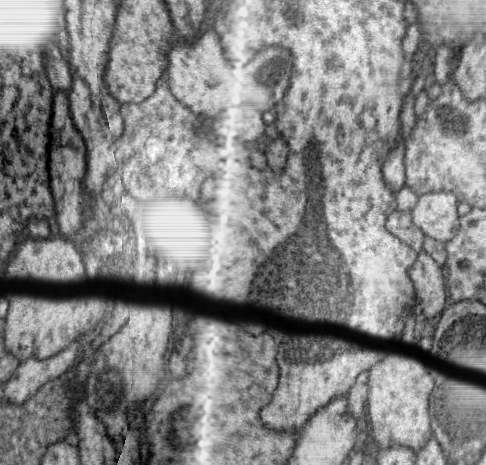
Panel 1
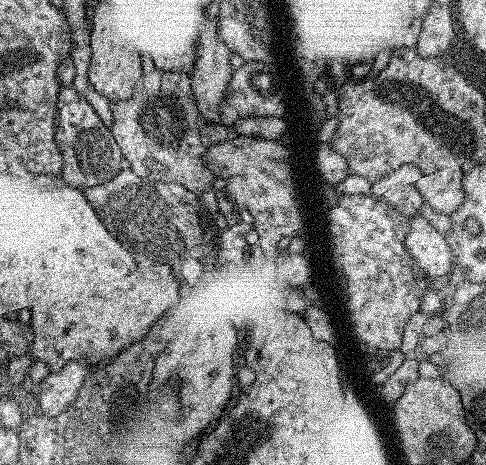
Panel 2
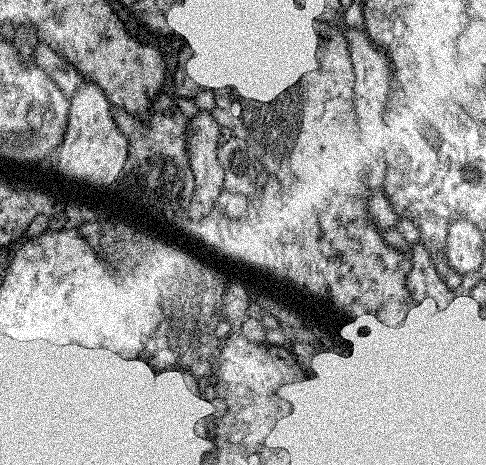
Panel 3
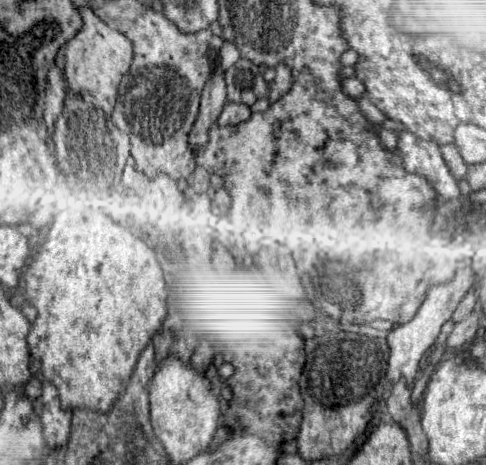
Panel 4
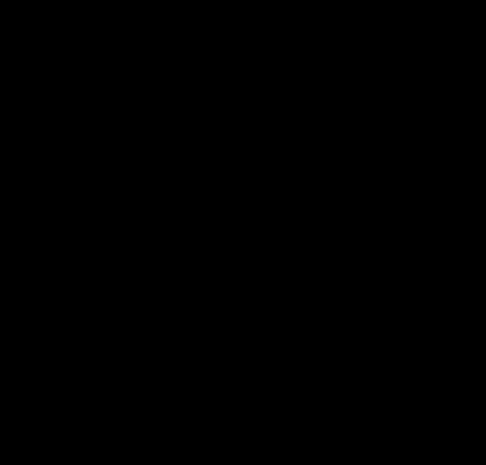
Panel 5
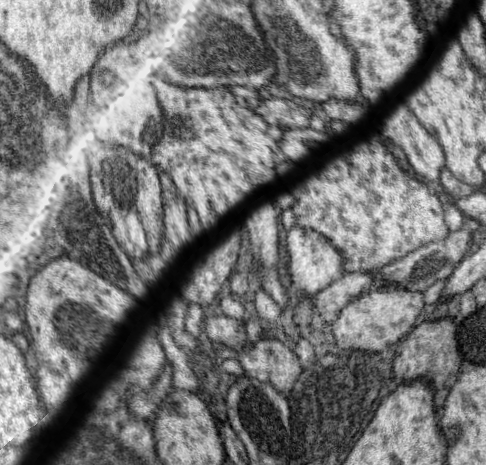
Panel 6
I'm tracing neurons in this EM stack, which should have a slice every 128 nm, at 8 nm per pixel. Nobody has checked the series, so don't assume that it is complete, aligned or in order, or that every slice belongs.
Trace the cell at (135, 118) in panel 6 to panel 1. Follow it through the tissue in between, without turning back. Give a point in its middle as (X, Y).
(145, 31)

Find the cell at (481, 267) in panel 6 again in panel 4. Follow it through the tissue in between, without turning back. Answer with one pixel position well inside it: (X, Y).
(409, 342)

